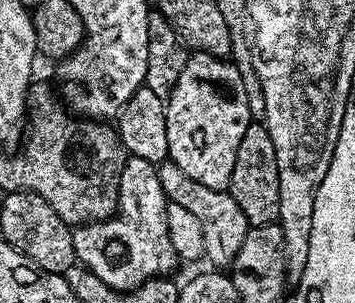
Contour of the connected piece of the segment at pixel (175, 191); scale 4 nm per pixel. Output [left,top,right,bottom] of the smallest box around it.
[157,162,252,270]

